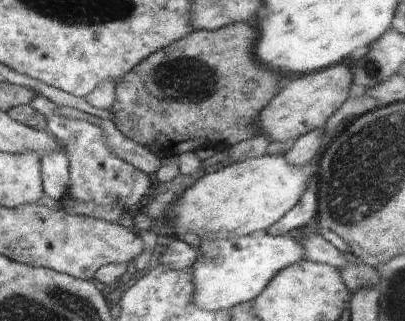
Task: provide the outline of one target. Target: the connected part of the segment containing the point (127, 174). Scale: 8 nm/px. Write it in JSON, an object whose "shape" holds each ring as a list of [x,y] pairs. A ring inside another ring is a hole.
{"shape":[[[37,92],[32,96],[30,104],[46,118],[46,131],[59,139],[68,156],[70,186],[68,195],[74,199],[98,205],[133,206],[137,204],[149,188],[147,173],[143,174],[134,165],[116,157],[106,144],[101,128],[90,122],[74,120],[56,112],[57,106],[52,100]]]}

